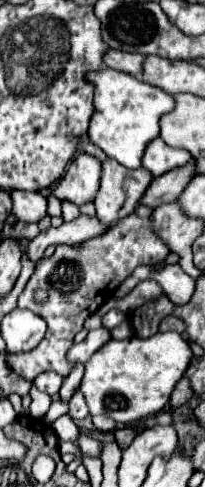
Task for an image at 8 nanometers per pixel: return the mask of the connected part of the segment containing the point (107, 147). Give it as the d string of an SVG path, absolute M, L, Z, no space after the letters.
M102 68L86 74L86 82L94 86L94 116L90 120L88 140L96 144L108 158L118 160L126 168L140 168L142 154L150 140L160 132L158 120L174 108L174 100L164 90L150 86L136 76Z

